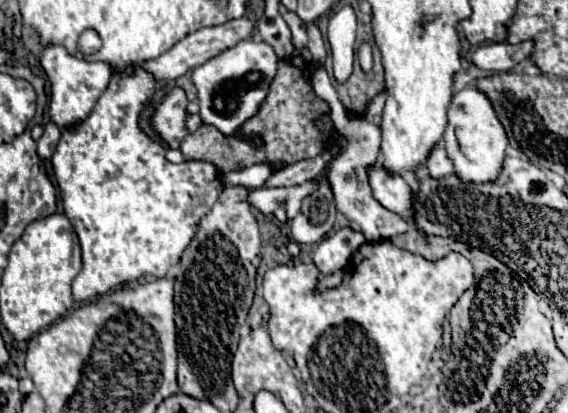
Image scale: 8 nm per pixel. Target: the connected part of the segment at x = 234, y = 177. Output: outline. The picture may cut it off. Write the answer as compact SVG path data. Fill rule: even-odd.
M251 165L251 167L241 169L241 171L225 173L225 175L221 177L223 189L235 187L235 185L241 185L241 187L247 187L247 189L257 189L257 187L263 185L263 181L265 181L275 169L277 169L277 167L273 167L273 165Z

